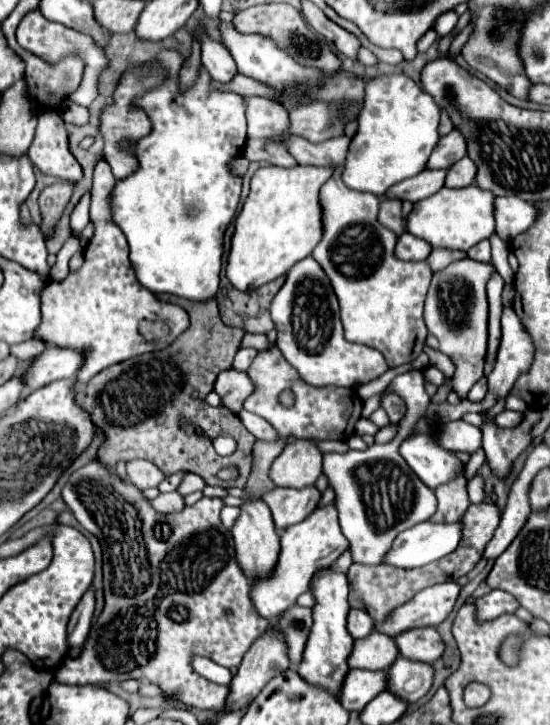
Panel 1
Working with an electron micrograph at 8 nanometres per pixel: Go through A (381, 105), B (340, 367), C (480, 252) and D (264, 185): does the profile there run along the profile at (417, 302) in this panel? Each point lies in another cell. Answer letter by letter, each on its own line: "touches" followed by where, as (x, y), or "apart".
A: touches (346, 184)
B: touches (340, 314)
C: apart
D: touches (318, 196)

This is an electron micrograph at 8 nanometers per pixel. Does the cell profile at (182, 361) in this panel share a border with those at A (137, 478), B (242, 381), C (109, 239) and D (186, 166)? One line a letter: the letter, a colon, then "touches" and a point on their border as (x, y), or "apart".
A: touches (151, 462)
B: touches (217, 375)
C: touches (120, 362)
D: touches (183, 297)

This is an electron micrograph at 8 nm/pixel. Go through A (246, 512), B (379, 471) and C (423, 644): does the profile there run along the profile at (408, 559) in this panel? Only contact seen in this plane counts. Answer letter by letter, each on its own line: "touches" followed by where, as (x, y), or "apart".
A: apart
B: touches (399, 533)
C: apart

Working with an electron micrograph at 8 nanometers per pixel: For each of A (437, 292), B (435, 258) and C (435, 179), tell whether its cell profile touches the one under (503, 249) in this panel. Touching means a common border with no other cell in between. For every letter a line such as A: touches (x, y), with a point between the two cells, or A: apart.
A: touches (493, 265)
B: apart
C: apart

